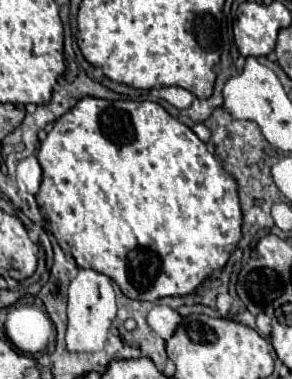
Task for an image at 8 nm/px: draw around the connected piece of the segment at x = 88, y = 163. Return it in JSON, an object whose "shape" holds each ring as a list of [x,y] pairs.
{"shape":[[[82,98],[72,106],[62,118],[58,118],[48,132],[36,154],[42,166],[42,184],[36,194],[36,202],[44,214],[51,233],[66,254],[70,254],[80,268],[92,268],[104,272],[112,278],[120,290],[134,300],[158,300],[164,296],[186,296],[192,294],[202,280],[206,280],[214,270],[222,270],[230,254],[236,250],[242,232],[242,210],[238,204],[236,180],[222,168],[220,160],[206,150],[206,144],[178,118],[172,118],[158,102],[126,102],[126,100],[102,100],[102,98]]]}

